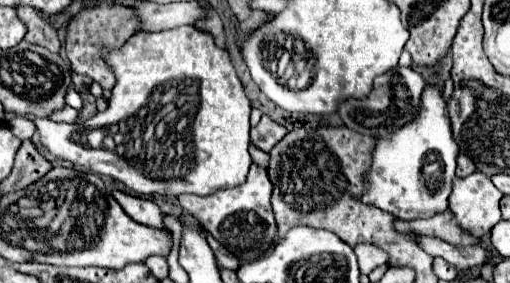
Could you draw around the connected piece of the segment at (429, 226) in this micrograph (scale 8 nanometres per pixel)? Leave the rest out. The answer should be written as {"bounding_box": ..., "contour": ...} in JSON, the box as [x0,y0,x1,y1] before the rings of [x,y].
{"bounding_box":[395,211,481,245],"contour":[[[441,211],[429,219],[415,219],[415,221],[397,221],[395,223],[399,231],[417,231],[421,235],[427,237],[439,237],[451,245],[473,245],[473,243],[481,243],[477,239],[469,239],[469,235],[465,235],[465,231],[461,231],[461,227],[457,227],[453,213]]]}

